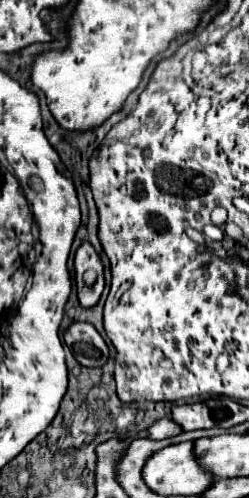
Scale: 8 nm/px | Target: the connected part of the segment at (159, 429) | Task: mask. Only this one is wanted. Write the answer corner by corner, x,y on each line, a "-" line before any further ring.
164,418
164,420
156,422
154,426
150,426
148,432
140,432
140,436
152,438
152,440
164,440
164,438
172,438
172,436
176,436
180,432
182,432
182,428
174,420

